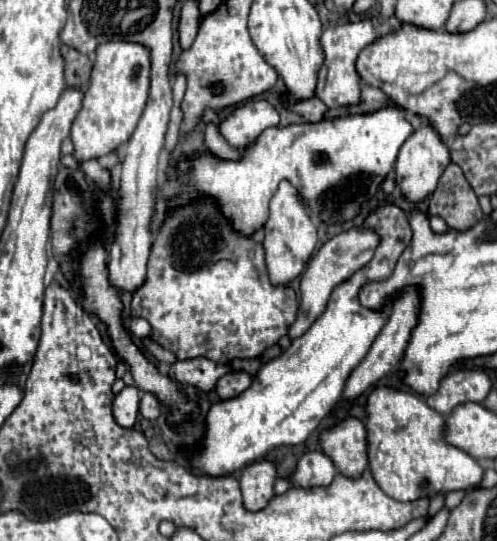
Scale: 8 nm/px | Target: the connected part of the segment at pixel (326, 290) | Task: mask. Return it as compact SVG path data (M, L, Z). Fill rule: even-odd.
M360 226L360 228L350 228L334 238L330 238L314 256L312 260L308 262L308 268L302 276L302 282L300 282L300 294L302 294L302 302L300 302L300 312L298 312L298 318L296 322L290 326L288 330L288 336L290 338L298 338L302 336L310 326L312 322L322 316L322 312L326 310L326 304L330 300L330 294L334 290L334 286L342 284L344 280L348 280L354 272L362 270L374 256L376 248L380 244L380 236L372 230L372 228L366 228L366 226Z

